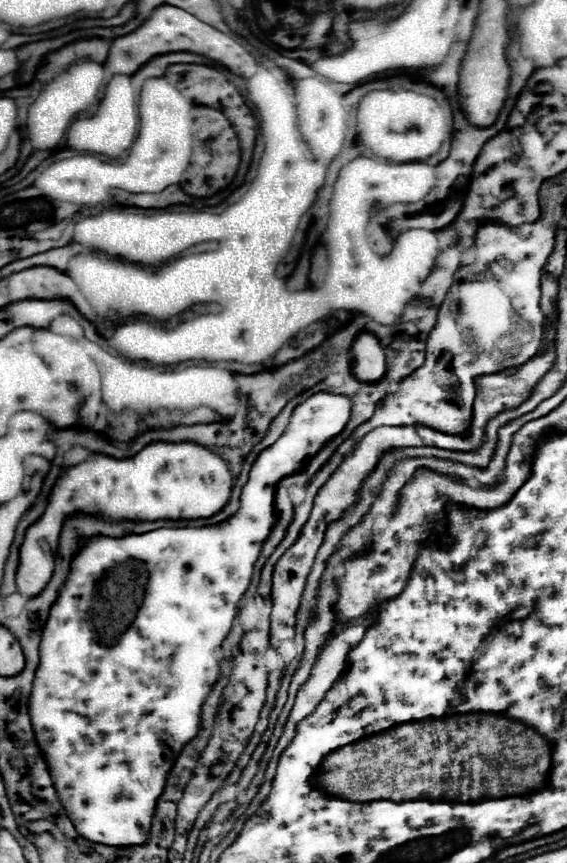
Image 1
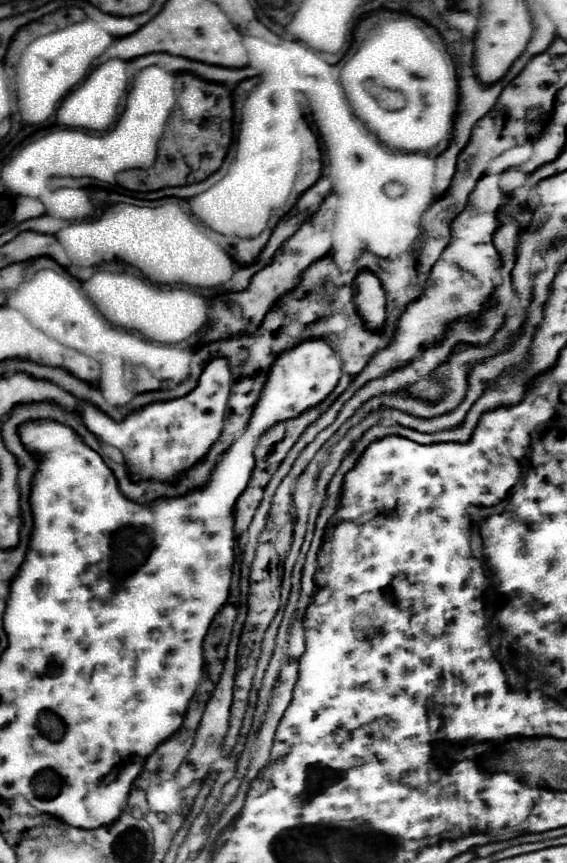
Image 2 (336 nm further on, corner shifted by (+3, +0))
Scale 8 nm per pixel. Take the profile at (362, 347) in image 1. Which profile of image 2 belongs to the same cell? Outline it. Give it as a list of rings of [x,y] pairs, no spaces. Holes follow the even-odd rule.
[[[360,271],[354,277],[354,303],[368,329],[380,329],[386,319],[386,295],[374,273]]]

